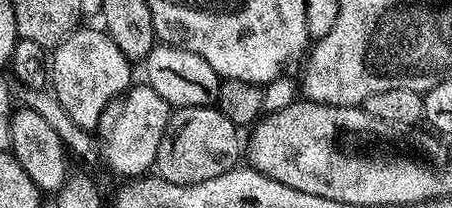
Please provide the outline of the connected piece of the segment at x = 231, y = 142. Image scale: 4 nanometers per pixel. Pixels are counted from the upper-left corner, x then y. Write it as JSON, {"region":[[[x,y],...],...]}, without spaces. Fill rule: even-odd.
{"region":[[[216,106],[178,107],[170,114],[163,141],[159,141],[156,174],[175,185],[195,185],[232,171],[243,155],[243,139],[237,135],[238,127]]]}

